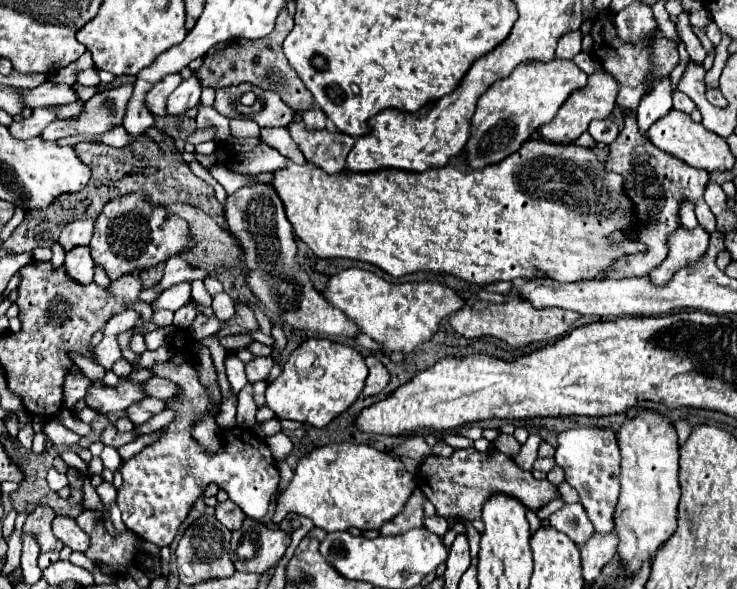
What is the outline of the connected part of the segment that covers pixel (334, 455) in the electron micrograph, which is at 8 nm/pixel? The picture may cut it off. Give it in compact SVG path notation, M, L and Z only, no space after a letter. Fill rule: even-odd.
M348 442L346 444L328 444L322 448L314 448L304 458L298 460L294 478L282 492L276 512L272 516L272 522L280 524L286 518L286 514L294 512L298 516L310 518L316 528L322 528L326 532L348 530L348 528L374 530L374 528L380 528L384 522L392 520L404 508L404 504L410 498L414 488L416 488L416 478L410 472L406 472L404 464L398 458L392 458L386 452L380 452L370 446L362 446L362 444L348 444Z

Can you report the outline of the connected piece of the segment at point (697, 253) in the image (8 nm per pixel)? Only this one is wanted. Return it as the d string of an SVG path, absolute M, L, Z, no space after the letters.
M680 224L672 236L668 236L668 256L660 266L650 272L654 284L666 284L680 268L696 262L708 250L708 232L704 226L688 230Z

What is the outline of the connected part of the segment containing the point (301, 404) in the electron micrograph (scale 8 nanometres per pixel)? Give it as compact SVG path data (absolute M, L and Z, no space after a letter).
M306 338L288 358L282 374L266 390L266 406L278 416L312 424L328 426L336 416L350 408L360 396L368 368L364 356L352 346L330 342L326 338Z

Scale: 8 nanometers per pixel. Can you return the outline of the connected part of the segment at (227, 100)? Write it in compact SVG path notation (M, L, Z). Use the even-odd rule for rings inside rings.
M254 84L220 88L220 92L216 92L214 108L226 118L254 120L260 128L288 126L296 114L276 92L262 90Z

